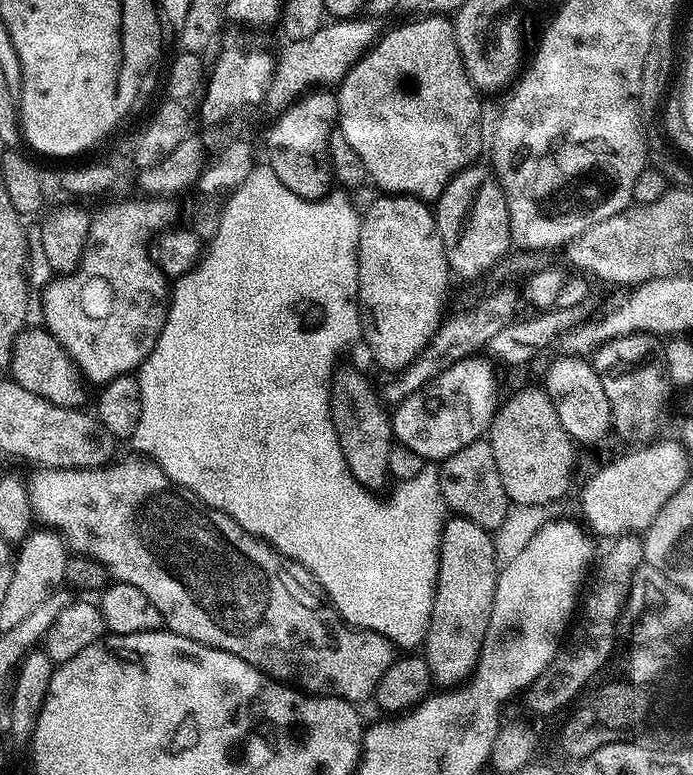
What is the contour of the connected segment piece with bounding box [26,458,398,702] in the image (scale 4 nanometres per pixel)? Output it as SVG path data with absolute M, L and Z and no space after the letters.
M135 458L136 460L120 460L101 465L100 468L40 468L32 476L32 481L27 481L28 497L32 503L32 514L37 521L40 520L45 529L59 533L66 541L67 547L75 555L89 556L97 560L104 567L113 581L130 586L138 586L150 602L154 602L154 610L158 610L163 627L170 632L176 632L182 638L190 638L199 644L205 644L218 650L226 650L242 662L250 662L260 672L265 672L272 680L278 680L281 684L295 686L299 691L314 696L337 696L339 700L349 702L361 702L373 695L386 670L392 661L397 659L397 649L382 634L357 630L346 623L336 612L332 601L324 594L324 589L306 569L296 560L273 548L267 540L261 536L250 534L250 530L242 530L234 518L214 510L208 504L204 504L190 490L177 486L166 473L152 460L147 458Z

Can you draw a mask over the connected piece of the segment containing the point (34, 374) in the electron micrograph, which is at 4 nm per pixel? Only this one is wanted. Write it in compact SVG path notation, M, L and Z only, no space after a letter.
M25 326L12 343L11 379L16 380L18 386L30 390L30 394L46 398L46 402L54 402L54 406L80 408L83 405L84 388L86 389L86 382L80 375L80 369L68 357L62 345L49 334L47 328L32 327Z

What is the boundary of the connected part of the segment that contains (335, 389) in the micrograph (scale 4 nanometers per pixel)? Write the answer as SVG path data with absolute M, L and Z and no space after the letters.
M337 367L330 385L330 407L334 430L350 474L364 488L378 490L388 476L388 451L392 449L392 417L378 388L356 368Z

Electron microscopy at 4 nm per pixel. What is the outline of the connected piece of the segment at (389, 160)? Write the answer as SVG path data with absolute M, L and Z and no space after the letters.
M424 14L419 18L412 18L409 24L400 24L392 29L386 36L381 35L376 43L364 53L364 56L350 69L338 85L338 99L340 101L340 114L338 117L338 130L354 146L358 158L362 158L362 166L366 166L368 180L380 187L384 194L398 196L415 196L418 200L434 202L446 190L458 173L464 168L471 168L477 163L480 156L480 99L481 93L470 82L456 45L456 29L453 21L444 14Z

